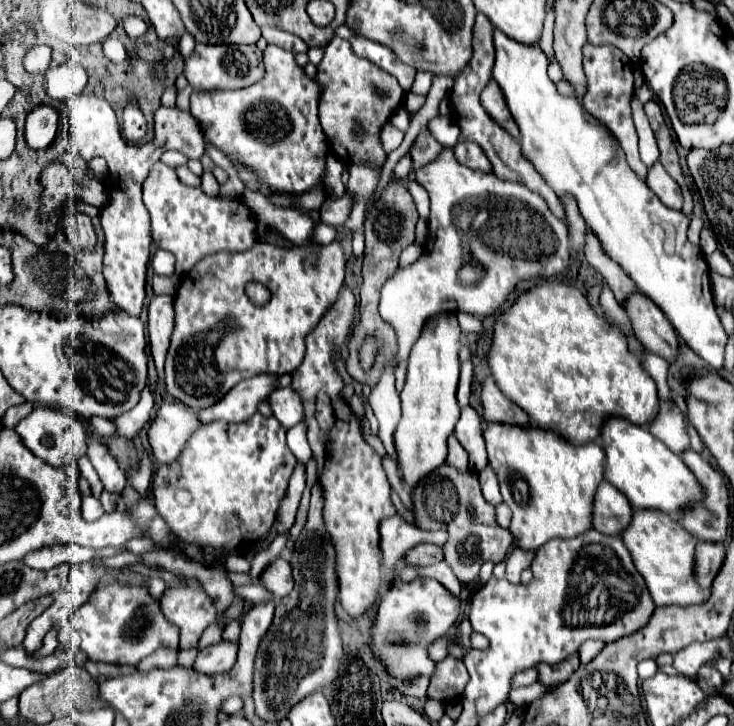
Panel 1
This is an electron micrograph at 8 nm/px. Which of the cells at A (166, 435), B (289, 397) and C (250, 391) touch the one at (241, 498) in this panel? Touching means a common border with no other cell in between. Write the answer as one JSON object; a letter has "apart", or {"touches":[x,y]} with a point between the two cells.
{"A":{"touches":[181,450]},"B":{"touches":[279,422]},"C":{"touches":[228,421]}}

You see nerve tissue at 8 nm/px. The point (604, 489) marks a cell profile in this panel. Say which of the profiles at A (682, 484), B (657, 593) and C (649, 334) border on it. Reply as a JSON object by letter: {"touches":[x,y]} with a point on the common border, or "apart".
{"A":{"touches":[619,490]},"B":{"touches":[629,522]},"C":"apart"}

